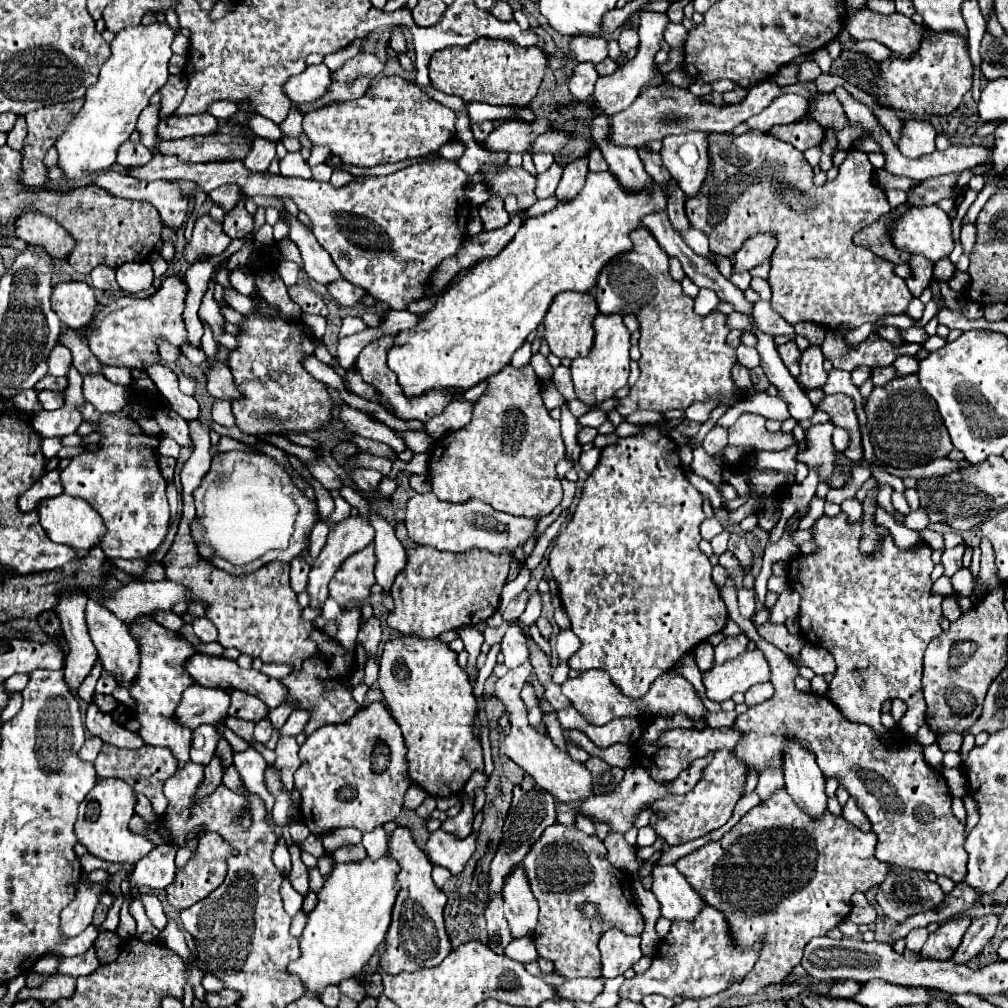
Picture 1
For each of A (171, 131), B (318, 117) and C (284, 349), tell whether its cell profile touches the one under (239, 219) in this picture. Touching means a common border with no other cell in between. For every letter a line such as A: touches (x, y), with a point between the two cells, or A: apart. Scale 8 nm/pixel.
A: apart
B: apart
C: apart

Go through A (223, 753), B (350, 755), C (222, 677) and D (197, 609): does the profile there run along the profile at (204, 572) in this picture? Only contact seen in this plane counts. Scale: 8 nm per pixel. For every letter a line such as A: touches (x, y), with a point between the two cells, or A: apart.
A: apart
B: touches (336, 723)
C: touches (286, 688)
D: touches (202, 601)

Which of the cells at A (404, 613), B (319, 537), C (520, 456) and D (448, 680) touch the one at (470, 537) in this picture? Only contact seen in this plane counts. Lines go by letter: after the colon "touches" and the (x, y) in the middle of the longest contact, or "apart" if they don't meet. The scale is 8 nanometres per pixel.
A: touches (465, 550)
B: apart
C: touches (483, 502)
D: apart

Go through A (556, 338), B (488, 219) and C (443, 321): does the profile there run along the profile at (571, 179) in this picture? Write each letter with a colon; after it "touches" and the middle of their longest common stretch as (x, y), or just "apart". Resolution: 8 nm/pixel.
A: apart
B: apart
C: touches (578, 191)

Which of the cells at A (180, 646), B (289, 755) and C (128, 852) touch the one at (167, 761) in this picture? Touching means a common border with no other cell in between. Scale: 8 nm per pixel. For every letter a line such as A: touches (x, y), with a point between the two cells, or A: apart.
A: touches (169, 751)
B: apart
C: touches (121, 779)

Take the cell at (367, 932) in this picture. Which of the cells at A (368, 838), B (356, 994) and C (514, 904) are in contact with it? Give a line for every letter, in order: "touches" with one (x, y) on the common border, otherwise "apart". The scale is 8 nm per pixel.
A: touches (375, 860)
B: touches (347, 978)
C: apart

